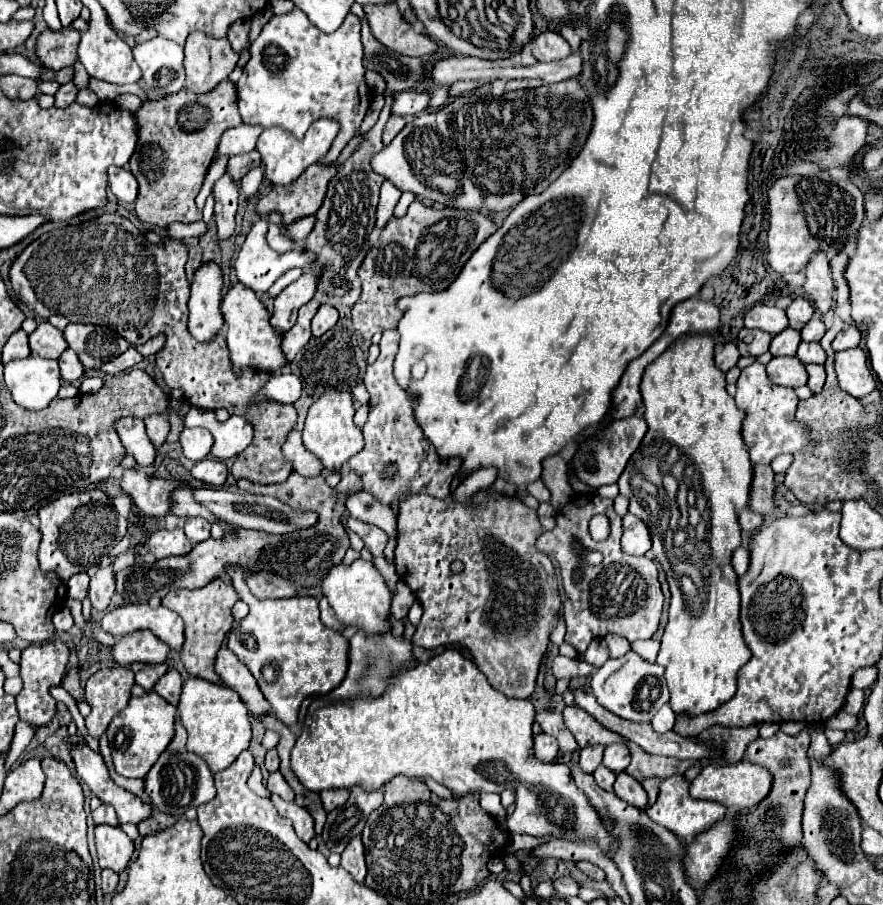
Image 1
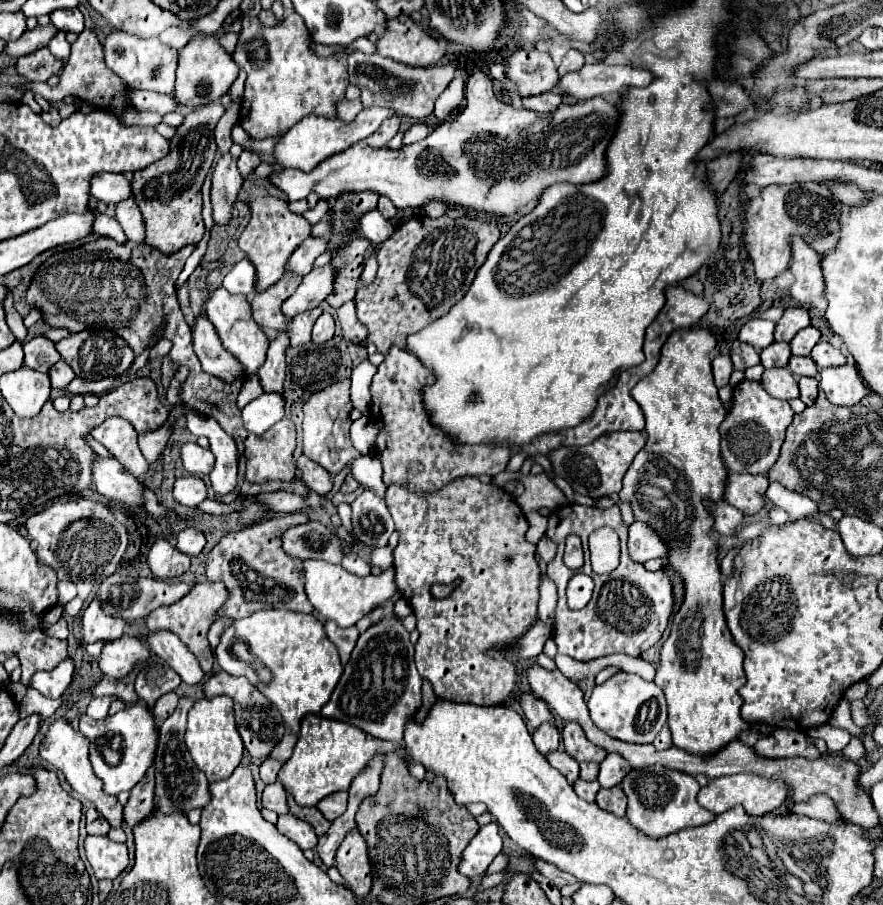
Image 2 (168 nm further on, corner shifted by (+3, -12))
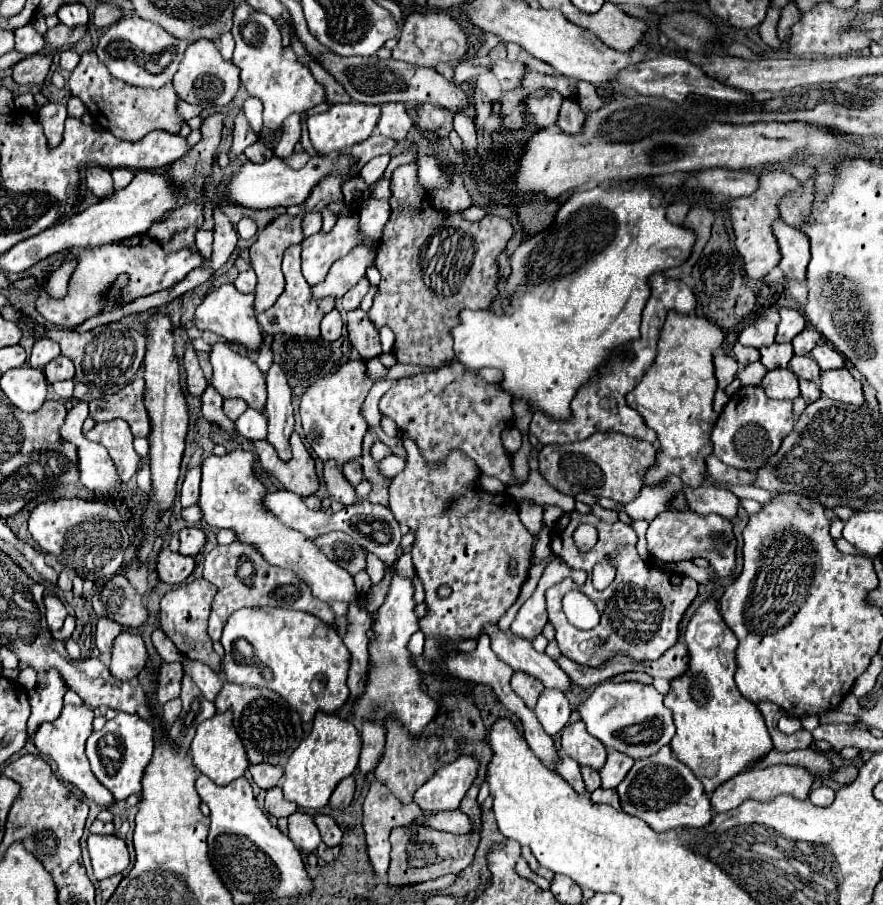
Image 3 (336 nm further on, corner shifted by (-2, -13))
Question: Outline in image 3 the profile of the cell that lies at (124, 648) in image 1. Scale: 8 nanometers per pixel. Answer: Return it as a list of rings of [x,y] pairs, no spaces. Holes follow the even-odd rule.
[[[123,631],[113,643],[113,659],[111,659],[111,673],[125,681],[133,679],[141,673],[147,665],[147,649],[139,635]]]

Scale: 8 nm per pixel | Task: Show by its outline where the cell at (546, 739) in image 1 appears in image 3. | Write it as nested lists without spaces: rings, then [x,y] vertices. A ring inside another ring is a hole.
[[[543,689],[539,695],[539,701],[535,705],[535,715],[547,735],[559,733],[571,715],[571,705],[569,699],[563,691],[559,689]]]

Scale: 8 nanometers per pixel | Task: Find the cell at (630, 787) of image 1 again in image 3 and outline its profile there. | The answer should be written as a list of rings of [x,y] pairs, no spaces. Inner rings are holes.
[[[595,789],[595,791],[591,793],[591,801],[593,801],[593,803],[607,803],[607,805],[611,805],[611,807],[615,807],[615,809],[621,809],[617,791],[613,791],[613,789]]]

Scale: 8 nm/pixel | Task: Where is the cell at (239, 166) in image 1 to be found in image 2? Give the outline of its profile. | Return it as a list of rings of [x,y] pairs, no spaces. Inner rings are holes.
[[[242,152],[242,154],[238,156],[238,170],[240,170],[242,178],[250,176],[250,174],[256,170],[258,164],[260,164],[260,158],[258,158],[258,154],[254,154],[254,152]]]

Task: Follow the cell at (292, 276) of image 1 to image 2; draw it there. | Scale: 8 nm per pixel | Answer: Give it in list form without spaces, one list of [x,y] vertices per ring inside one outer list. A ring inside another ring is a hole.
[[[306,238],[296,250],[294,254],[288,258],[286,262],[286,270],[290,270],[296,276],[304,276],[312,270],[314,260],[326,250],[328,240],[326,238]]]

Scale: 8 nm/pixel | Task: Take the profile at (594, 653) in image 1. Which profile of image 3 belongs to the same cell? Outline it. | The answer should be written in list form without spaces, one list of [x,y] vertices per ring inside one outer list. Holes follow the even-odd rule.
[[[623,673],[623,675],[613,677],[611,681],[613,681],[613,683],[619,683],[619,681],[639,681],[639,683],[647,683],[647,685],[653,683],[653,679],[647,677],[645,673]]]

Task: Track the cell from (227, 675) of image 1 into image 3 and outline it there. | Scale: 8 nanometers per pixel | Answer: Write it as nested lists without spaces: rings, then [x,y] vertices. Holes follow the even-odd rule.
[[[225,683],[219,699],[215,701],[217,711],[233,711],[235,715],[235,729],[245,745],[247,757],[251,763],[271,763],[271,765],[285,765],[289,755],[303,739],[303,727],[299,713],[275,691],[259,689],[249,685],[231,685]]]

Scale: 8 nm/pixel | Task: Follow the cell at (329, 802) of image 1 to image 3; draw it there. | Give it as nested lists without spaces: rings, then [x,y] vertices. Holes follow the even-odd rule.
[[[349,775],[349,777],[345,777],[345,779],[337,785],[337,789],[333,791],[329,805],[335,807],[335,809],[345,809],[345,807],[351,803],[353,795],[355,795],[355,777]]]

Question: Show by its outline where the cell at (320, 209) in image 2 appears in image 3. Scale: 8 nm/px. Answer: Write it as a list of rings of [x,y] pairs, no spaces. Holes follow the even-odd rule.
[[[307,213],[303,217],[301,229],[303,229],[305,237],[311,237],[313,233],[319,233],[321,231],[321,213]]]

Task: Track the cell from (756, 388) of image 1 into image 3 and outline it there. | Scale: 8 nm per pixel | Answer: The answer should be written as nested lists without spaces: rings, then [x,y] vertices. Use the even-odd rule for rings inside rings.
[[[741,387],[729,399],[711,431],[713,455],[725,465],[755,471],[763,467],[763,463],[767,463],[767,459],[779,449],[783,437],[791,433],[793,423],[791,401],[773,401],[763,393],[761,387]]]

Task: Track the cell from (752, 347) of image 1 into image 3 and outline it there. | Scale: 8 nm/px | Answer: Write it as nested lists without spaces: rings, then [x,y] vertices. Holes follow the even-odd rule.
[[[735,343],[733,353],[735,353],[739,365],[749,365],[749,363],[755,363],[755,361],[761,359],[761,355],[759,355],[759,351],[755,347],[745,347],[741,343]]]

